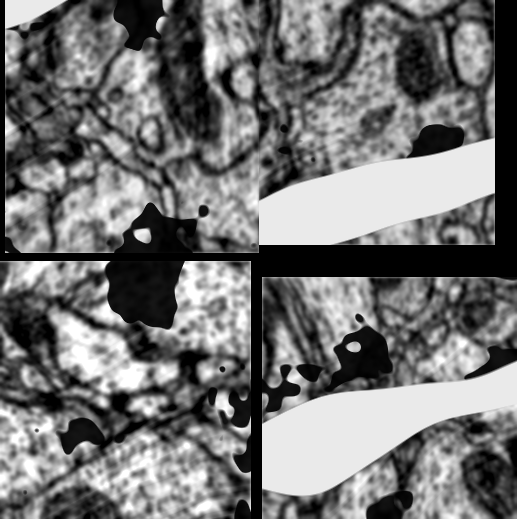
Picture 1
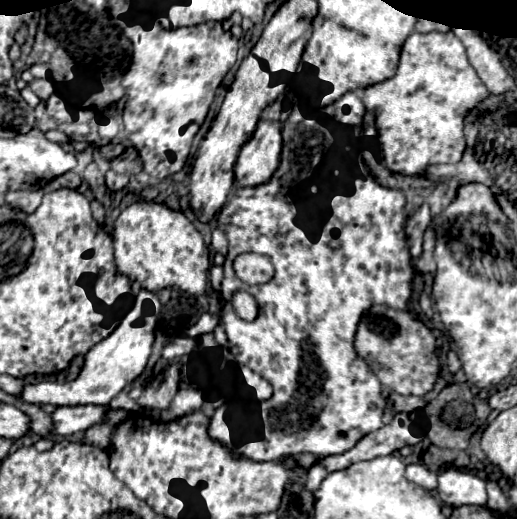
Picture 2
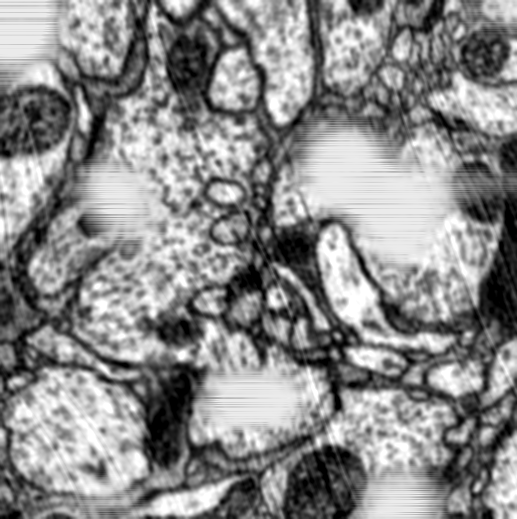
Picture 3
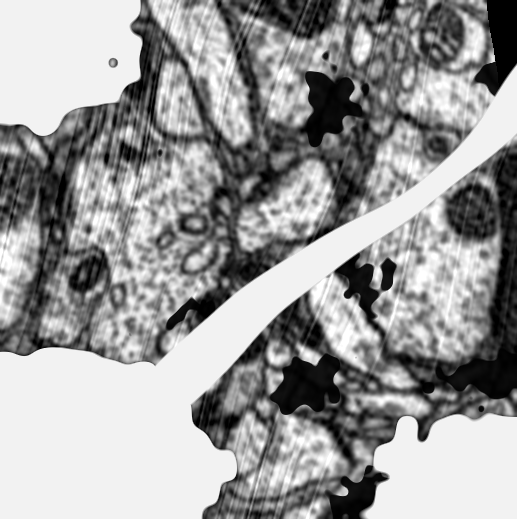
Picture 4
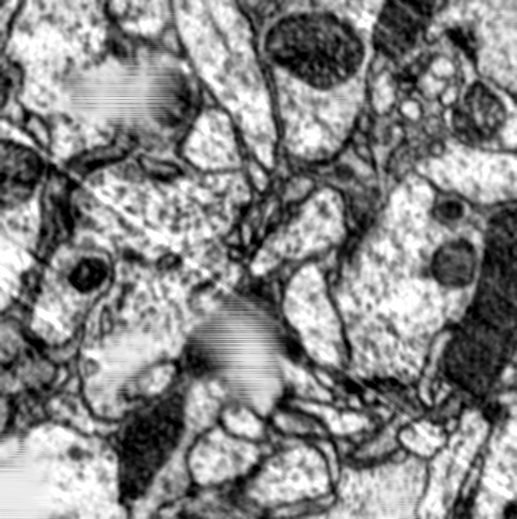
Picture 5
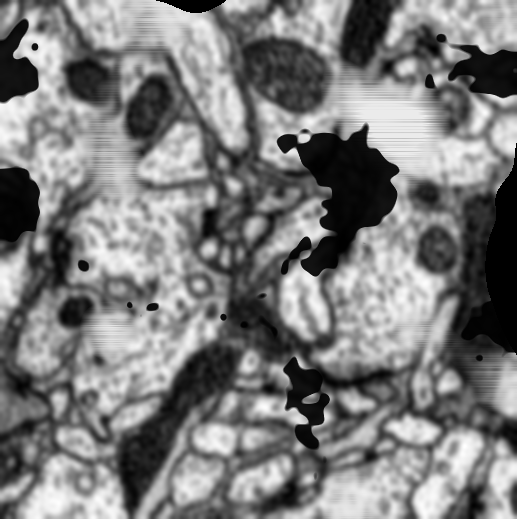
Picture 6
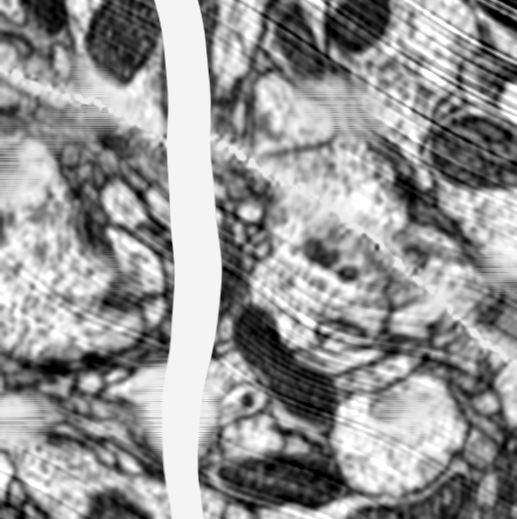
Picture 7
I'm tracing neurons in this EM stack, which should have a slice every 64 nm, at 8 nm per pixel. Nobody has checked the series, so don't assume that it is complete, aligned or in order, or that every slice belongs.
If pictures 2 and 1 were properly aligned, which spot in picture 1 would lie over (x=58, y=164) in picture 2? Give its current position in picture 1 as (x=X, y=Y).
(x=435, y=373)

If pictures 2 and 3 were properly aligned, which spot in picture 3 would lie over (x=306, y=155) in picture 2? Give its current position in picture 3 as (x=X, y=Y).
(x=186, y=78)

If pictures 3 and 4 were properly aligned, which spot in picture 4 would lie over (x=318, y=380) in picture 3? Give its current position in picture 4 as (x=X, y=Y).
(x=333, y=431)

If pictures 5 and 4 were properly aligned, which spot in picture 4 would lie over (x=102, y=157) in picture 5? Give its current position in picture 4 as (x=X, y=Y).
(x=85, y=147)

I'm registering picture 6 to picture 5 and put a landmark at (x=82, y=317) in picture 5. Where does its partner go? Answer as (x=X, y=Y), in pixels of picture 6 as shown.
(x=69, y=351)

